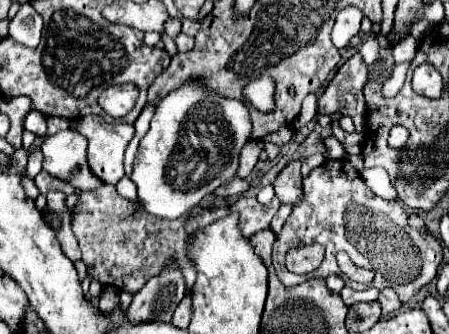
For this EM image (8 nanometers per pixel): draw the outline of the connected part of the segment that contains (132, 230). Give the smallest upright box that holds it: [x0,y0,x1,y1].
[72,186,238,294]

